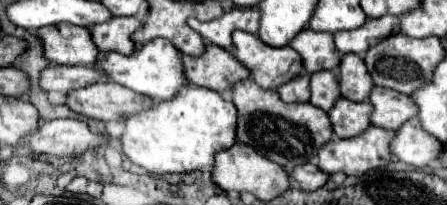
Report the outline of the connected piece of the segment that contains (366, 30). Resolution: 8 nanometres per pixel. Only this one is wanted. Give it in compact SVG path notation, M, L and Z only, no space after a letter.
M380 16L380 18L368 18L364 26L348 32L336 32L334 34L334 46L342 54L364 54L372 44L380 42L380 38L388 38L388 34L398 34L398 16Z

